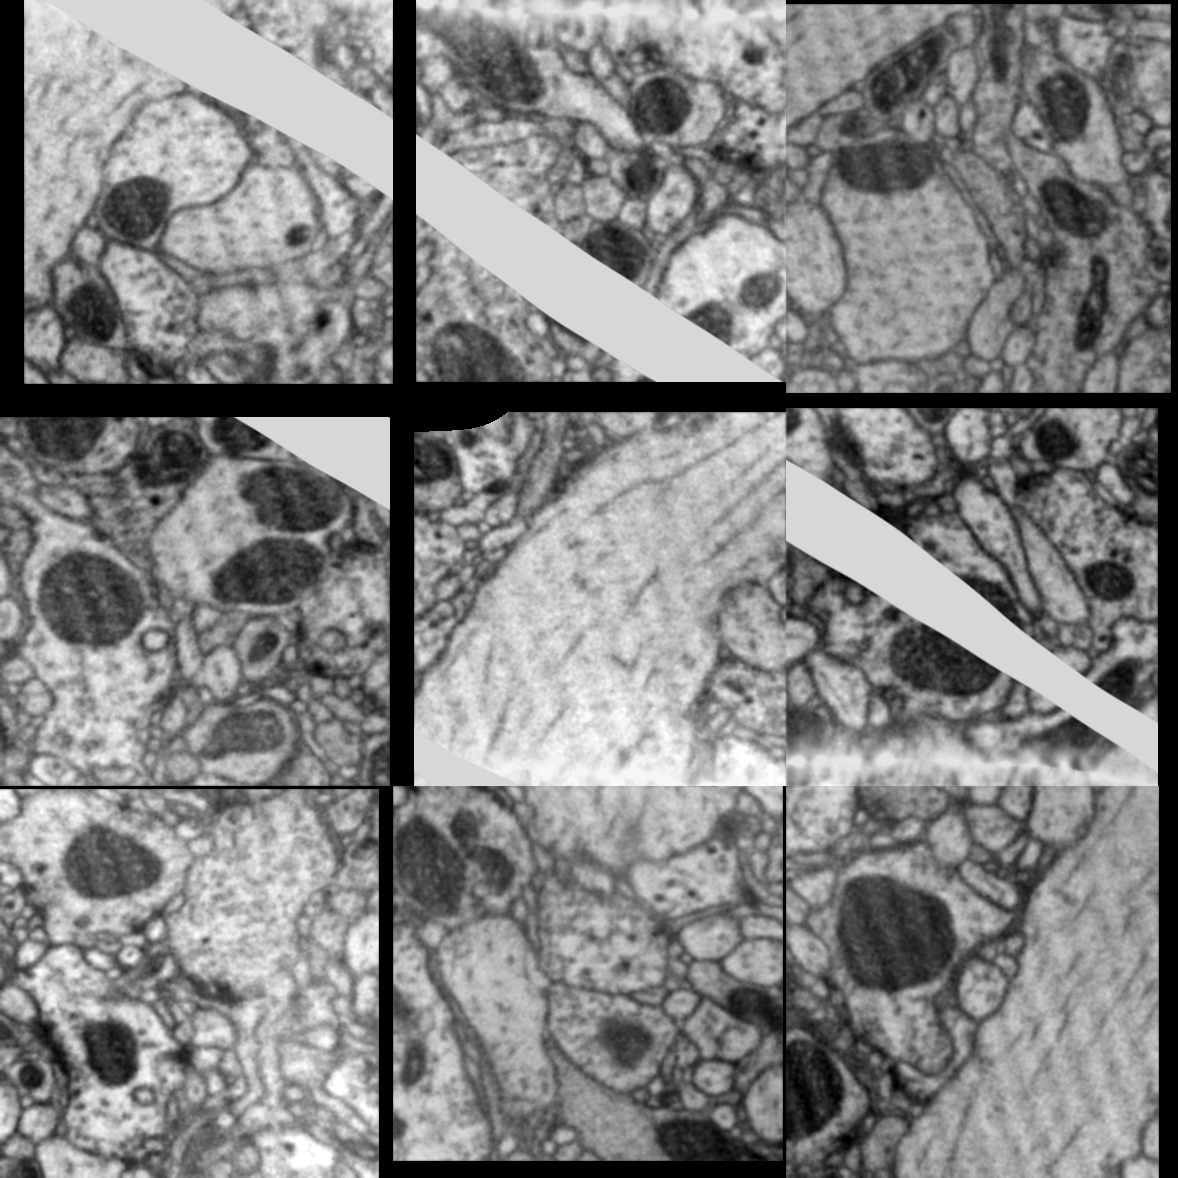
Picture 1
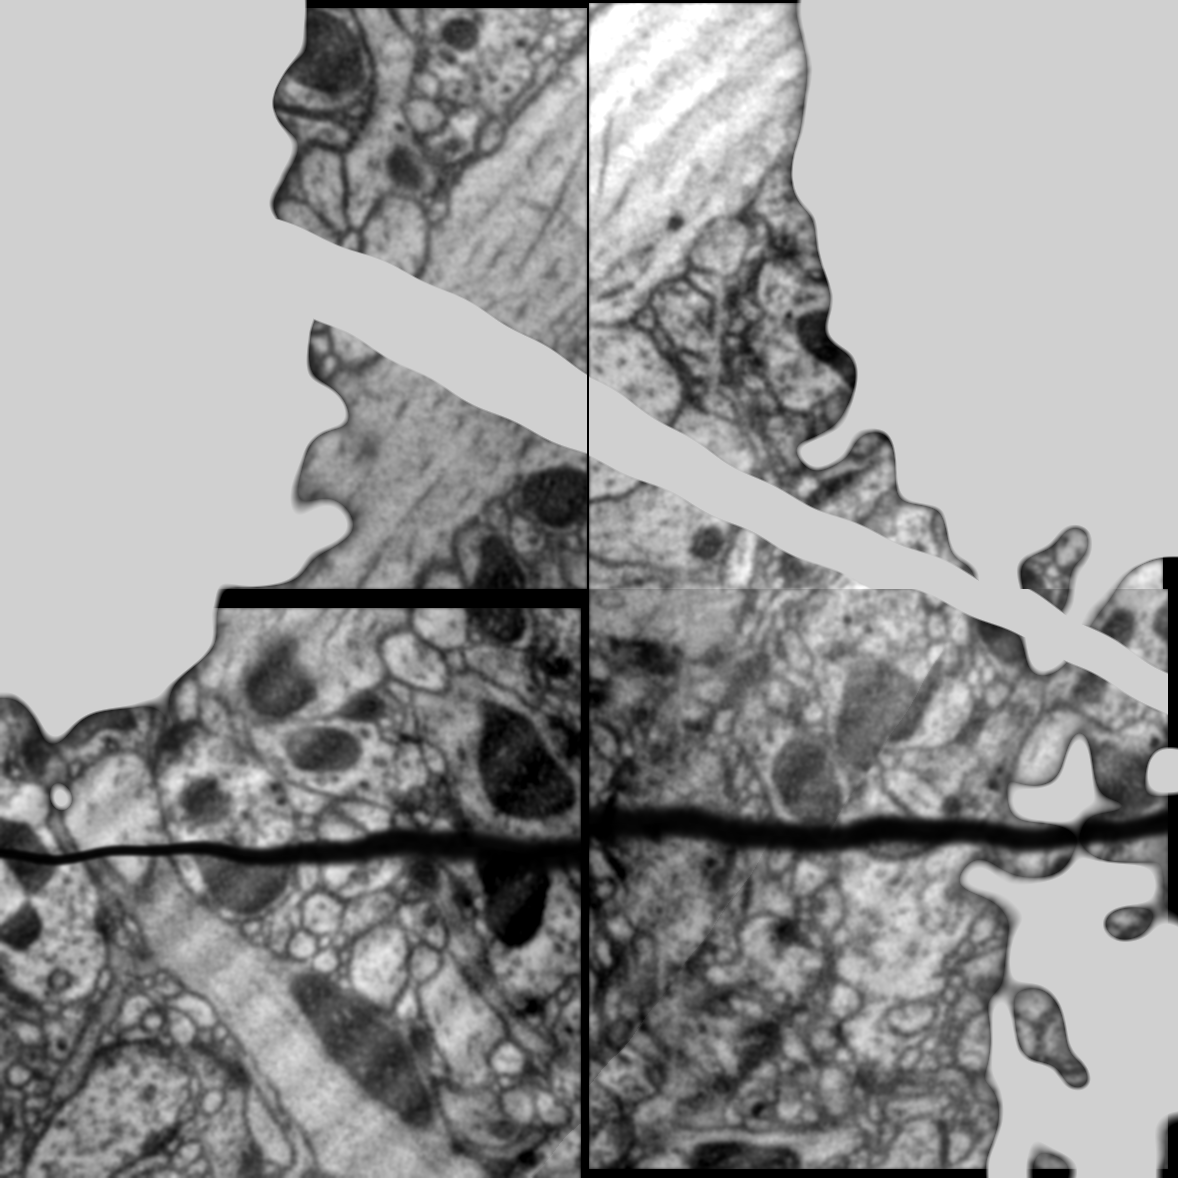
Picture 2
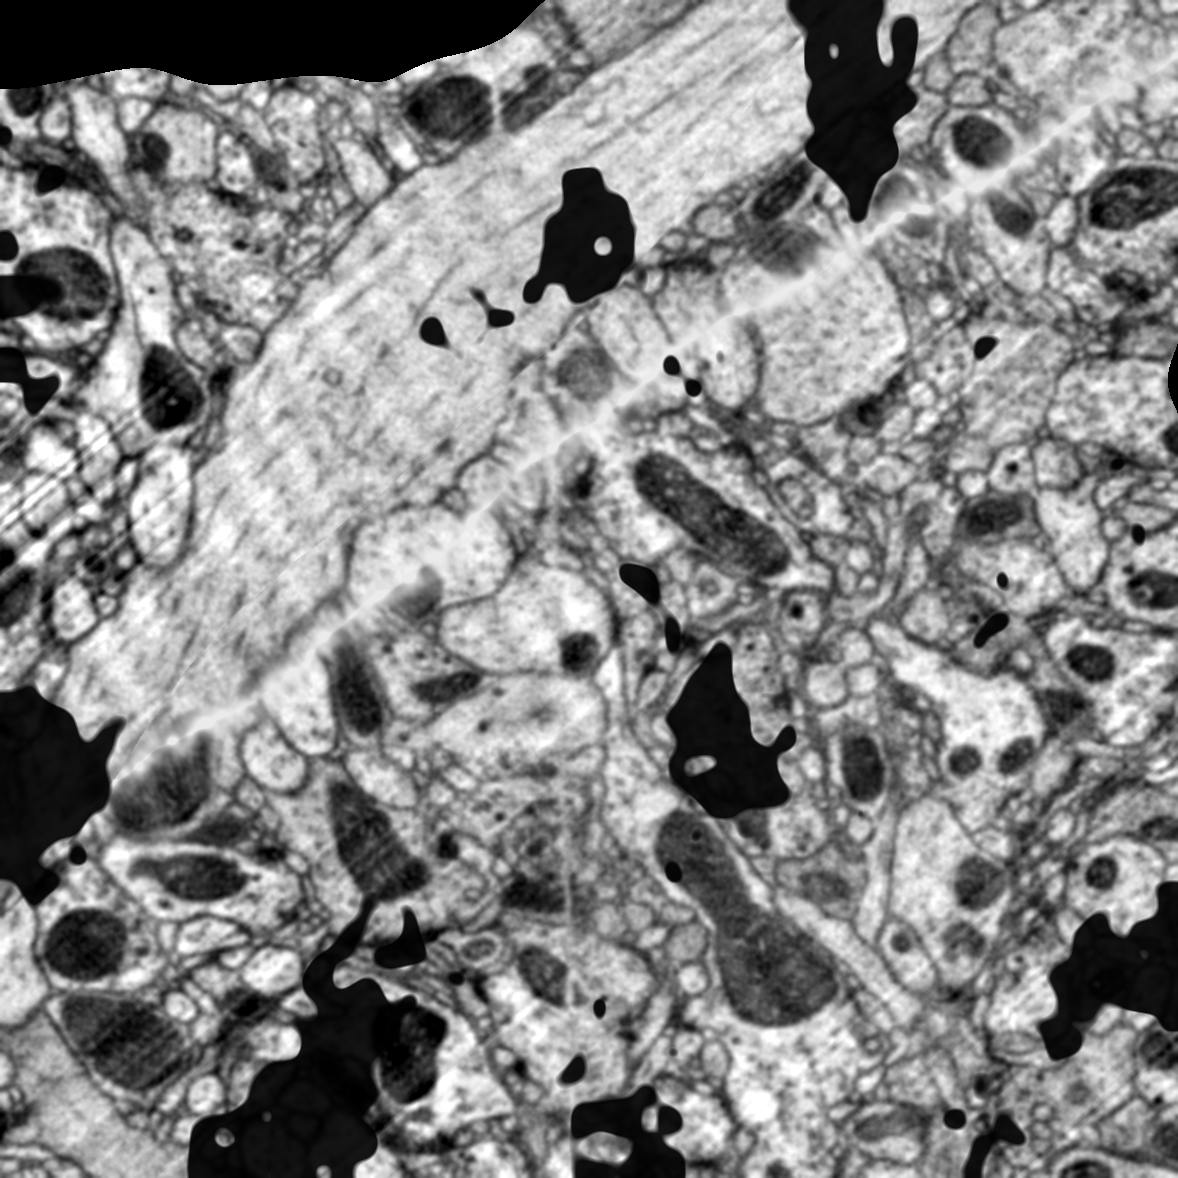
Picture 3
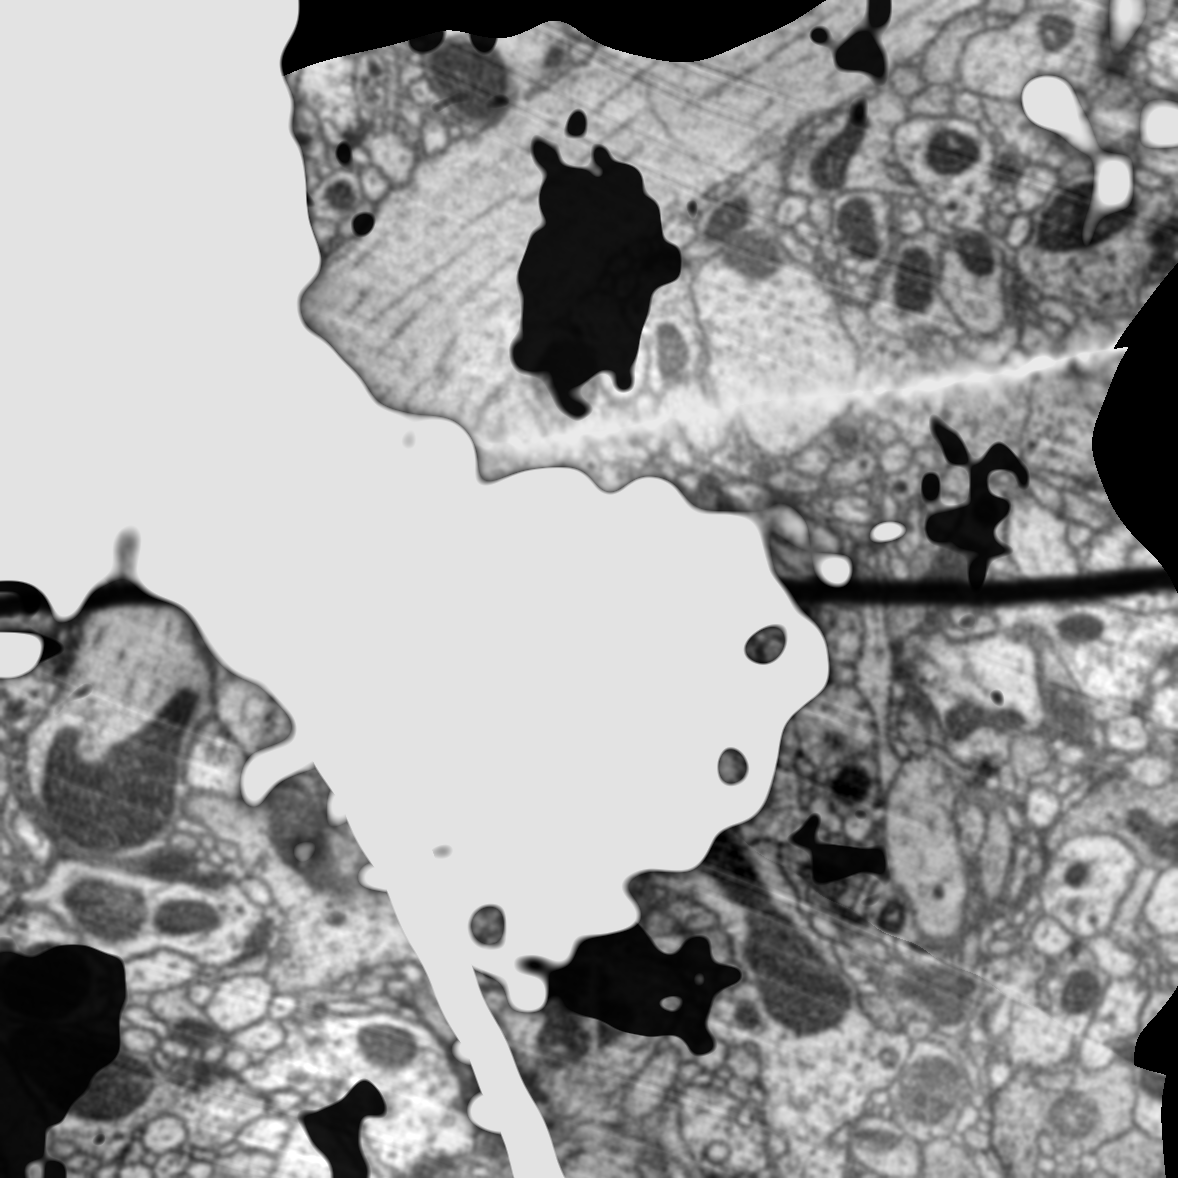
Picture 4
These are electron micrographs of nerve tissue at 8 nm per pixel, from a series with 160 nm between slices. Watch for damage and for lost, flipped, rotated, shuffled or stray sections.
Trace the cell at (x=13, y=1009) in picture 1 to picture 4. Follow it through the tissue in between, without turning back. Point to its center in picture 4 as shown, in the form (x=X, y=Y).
(x=266, y=1036)

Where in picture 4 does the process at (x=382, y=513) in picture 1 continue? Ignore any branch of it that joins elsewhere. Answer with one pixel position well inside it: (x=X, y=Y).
(x=1049, y=936)

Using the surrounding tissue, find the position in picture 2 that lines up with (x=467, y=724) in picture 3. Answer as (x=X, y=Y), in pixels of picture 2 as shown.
(x=594, y=608)

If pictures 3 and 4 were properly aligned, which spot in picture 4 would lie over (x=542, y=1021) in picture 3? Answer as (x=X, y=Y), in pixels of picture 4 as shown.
(x=562, y=1031)

